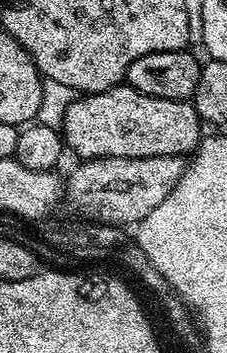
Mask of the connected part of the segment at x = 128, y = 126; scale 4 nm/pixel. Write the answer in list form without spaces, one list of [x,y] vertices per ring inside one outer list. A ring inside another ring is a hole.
[[[117,86],[105,92],[84,94],[75,100],[64,115],[62,135],[67,151],[80,160],[187,157],[202,139],[200,128],[200,115],[188,100],[150,98],[133,88]]]

